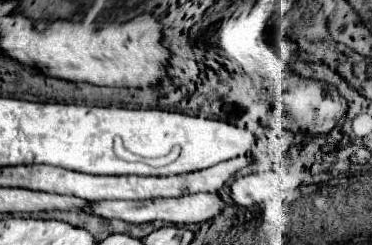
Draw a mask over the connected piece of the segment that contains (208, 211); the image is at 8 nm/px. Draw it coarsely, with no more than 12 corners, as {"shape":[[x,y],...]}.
{"shape":[[215,193],[177,199],[91,201],[89,213],[177,225],[215,217]]}

